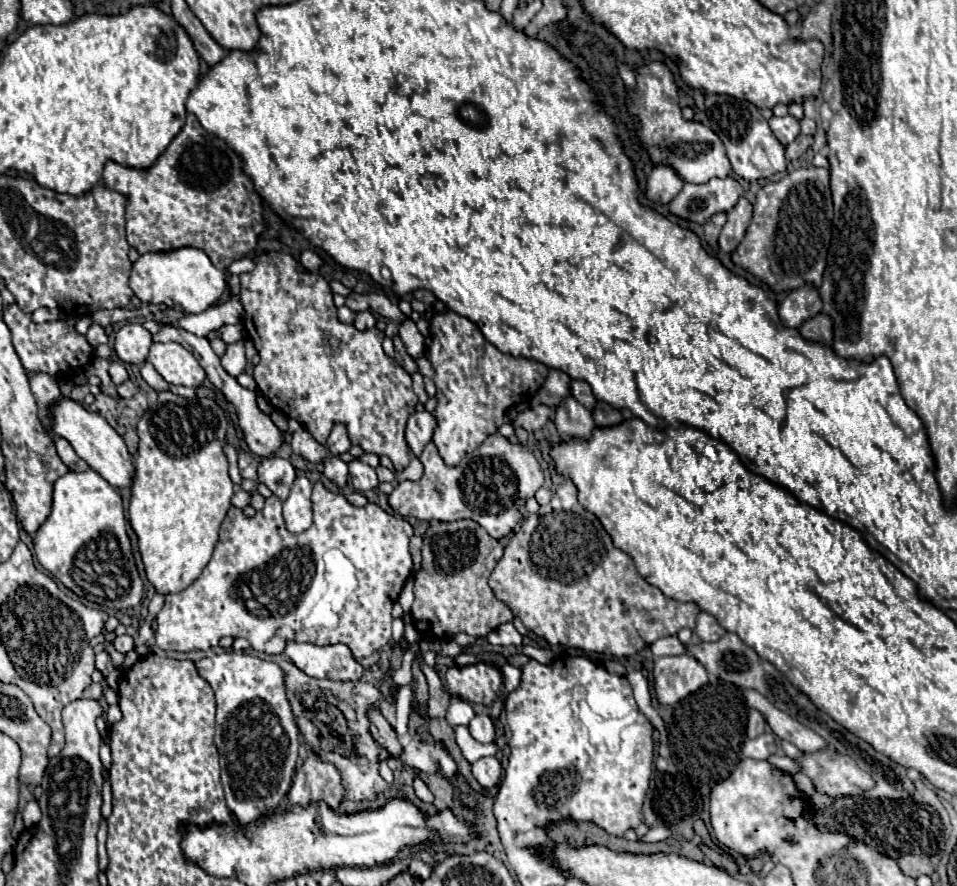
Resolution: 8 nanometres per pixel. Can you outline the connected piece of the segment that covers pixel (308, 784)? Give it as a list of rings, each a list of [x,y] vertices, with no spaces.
[[[312,752],[294,774],[292,788],[286,796],[286,810],[292,810],[294,806],[310,806],[310,802],[326,802],[332,810],[340,810],[346,796],[346,784],[342,782],[340,770]]]

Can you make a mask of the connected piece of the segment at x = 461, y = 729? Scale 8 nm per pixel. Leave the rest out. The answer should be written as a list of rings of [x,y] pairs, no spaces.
[[[456,726],[454,732],[456,732],[456,742],[458,742],[464,758],[466,758],[470,764],[476,762],[476,760],[480,760],[480,758],[484,758],[484,756],[494,756],[494,754],[498,752],[498,746],[496,746],[494,742],[482,744],[482,742],[474,740],[474,738],[470,736],[468,726]]]

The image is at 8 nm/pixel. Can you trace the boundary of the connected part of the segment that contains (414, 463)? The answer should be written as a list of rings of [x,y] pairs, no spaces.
[[[412,458],[408,468],[398,474],[398,480],[418,480],[422,478],[422,462],[418,458]]]

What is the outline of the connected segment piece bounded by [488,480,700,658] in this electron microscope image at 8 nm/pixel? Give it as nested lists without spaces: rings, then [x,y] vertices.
[[[570,480],[560,484],[554,492],[550,512],[544,508],[536,514],[530,514],[522,522],[520,530],[504,548],[504,556],[492,570],[488,584],[496,598],[510,606],[514,616],[518,616],[528,630],[546,638],[550,644],[612,654],[616,658],[632,656],[648,648],[658,638],[676,634],[680,628],[694,628],[700,614],[700,610],[696,612],[694,602],[678,602],[666,598],[656,586],[648,584],[638,574],[630,554],[616,548],[600,520],[582,508],[578,502],[578,490]]]

